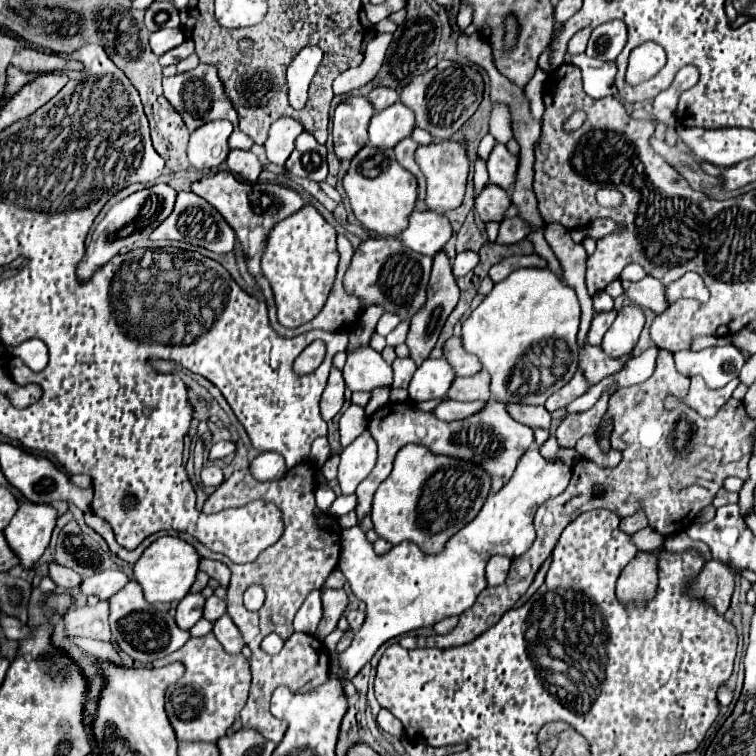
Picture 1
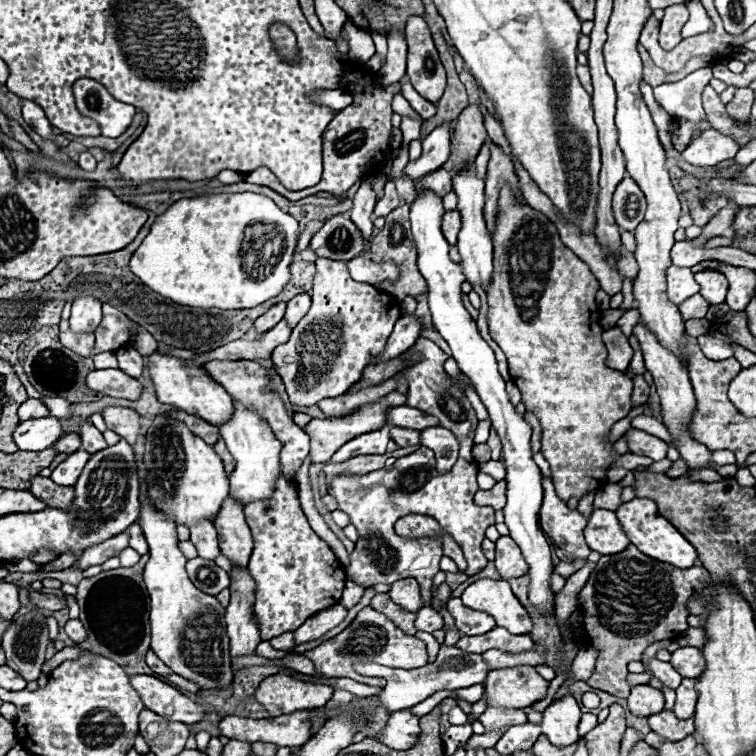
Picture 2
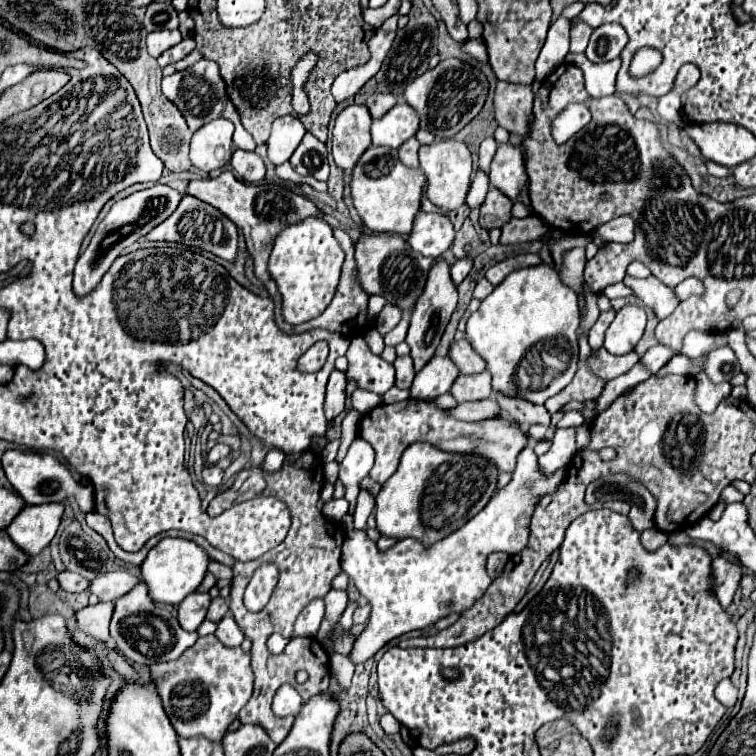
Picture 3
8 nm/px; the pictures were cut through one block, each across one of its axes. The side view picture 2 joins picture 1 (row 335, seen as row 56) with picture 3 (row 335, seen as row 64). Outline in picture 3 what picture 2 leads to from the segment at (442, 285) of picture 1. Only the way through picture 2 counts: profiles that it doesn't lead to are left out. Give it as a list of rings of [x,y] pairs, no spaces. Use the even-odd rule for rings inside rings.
[[[440,260],[432,266],[432,270],[428,274],[424,292],[420,294],[420,298],[412,310],[412,320],[410,320],[410,328],[408,328],[408,336],[406,336],[406,342],[410,344],[410,350],[412,350],[410,356],[414,360],[416,372],[420,372],[424,368],[424,364],[434,356],[434,352],[440,344],[440,338],[446,330],[446,324],[450,322],[450,316],[456,308],[456,302],[458,302],[458,292],[450,280],[450,266],[446,264],[446,260]]]

